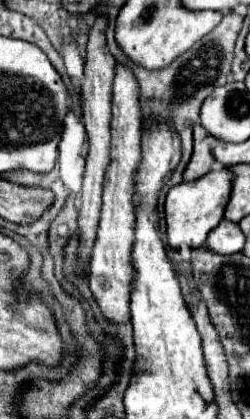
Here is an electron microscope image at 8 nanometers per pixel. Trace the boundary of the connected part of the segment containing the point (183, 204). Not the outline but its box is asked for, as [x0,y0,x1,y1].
[165,165,233,249]

